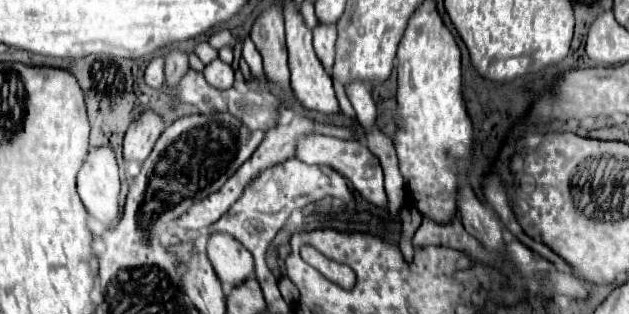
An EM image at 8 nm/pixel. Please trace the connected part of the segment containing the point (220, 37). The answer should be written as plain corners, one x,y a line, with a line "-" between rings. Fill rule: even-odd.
220,30
220,32
216,32
210,40
210,46
214,46
216,50
220,50
220,48
224,48
224,46
228,46
228,48
236,48
236,38
228,32
228,30

